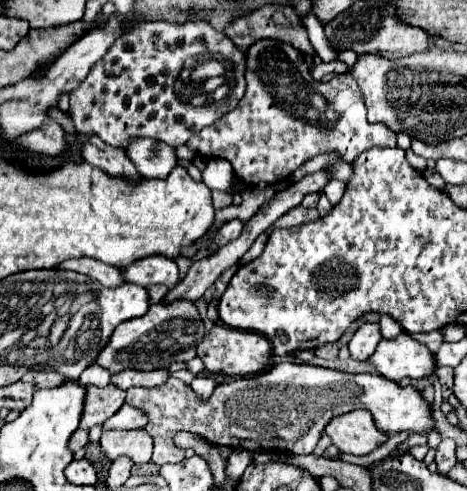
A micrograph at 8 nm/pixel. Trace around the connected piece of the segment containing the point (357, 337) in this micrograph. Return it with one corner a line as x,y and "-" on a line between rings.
364,323
364,325
354,333
354,337
352,337
350,343
348,343
350,355
352,355
354,359
358,359
358,361
366,361
366,359
374,353
376,345
380,343
380,339
382,339
380,325
378,325
378,323

